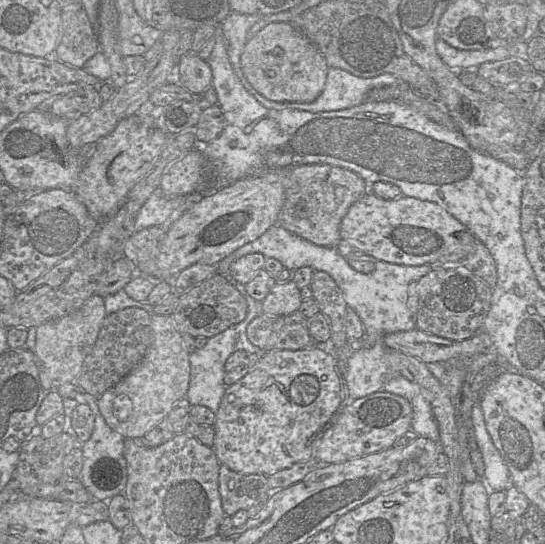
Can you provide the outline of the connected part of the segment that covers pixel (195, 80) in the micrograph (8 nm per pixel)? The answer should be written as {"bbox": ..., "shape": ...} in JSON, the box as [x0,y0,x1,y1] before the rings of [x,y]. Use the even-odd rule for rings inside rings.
{"bbox":[178,53,212,95],"shape":[[[188,53],[178,63],[179,84],[190,92],[203,95],[212,87],[212,70],[207,63],[194,53]]]}

